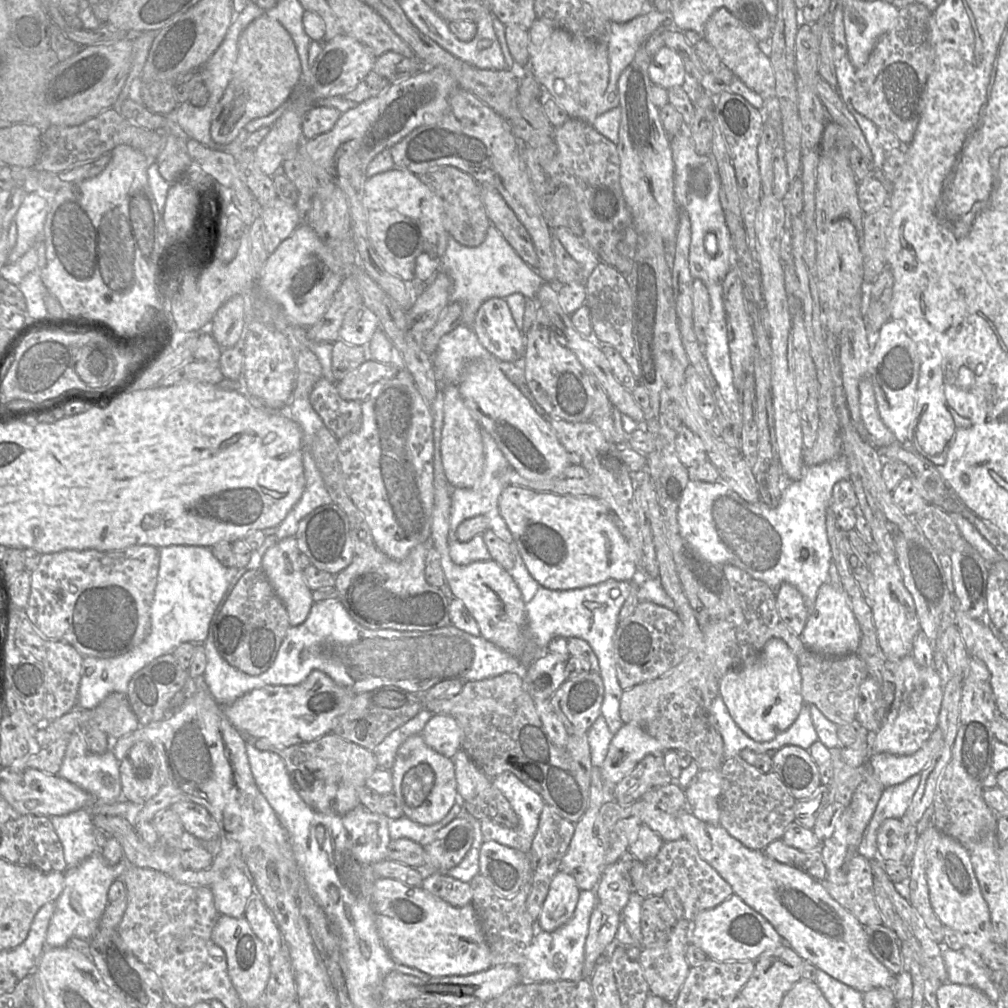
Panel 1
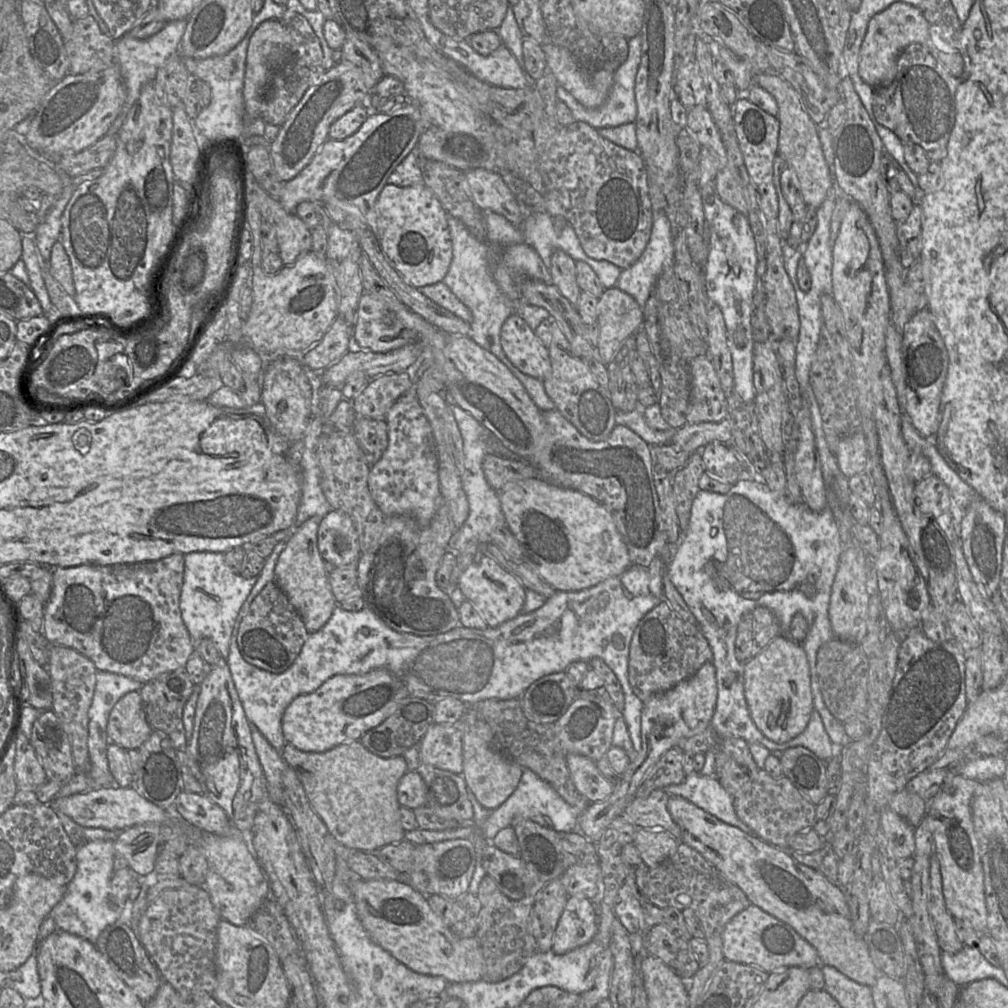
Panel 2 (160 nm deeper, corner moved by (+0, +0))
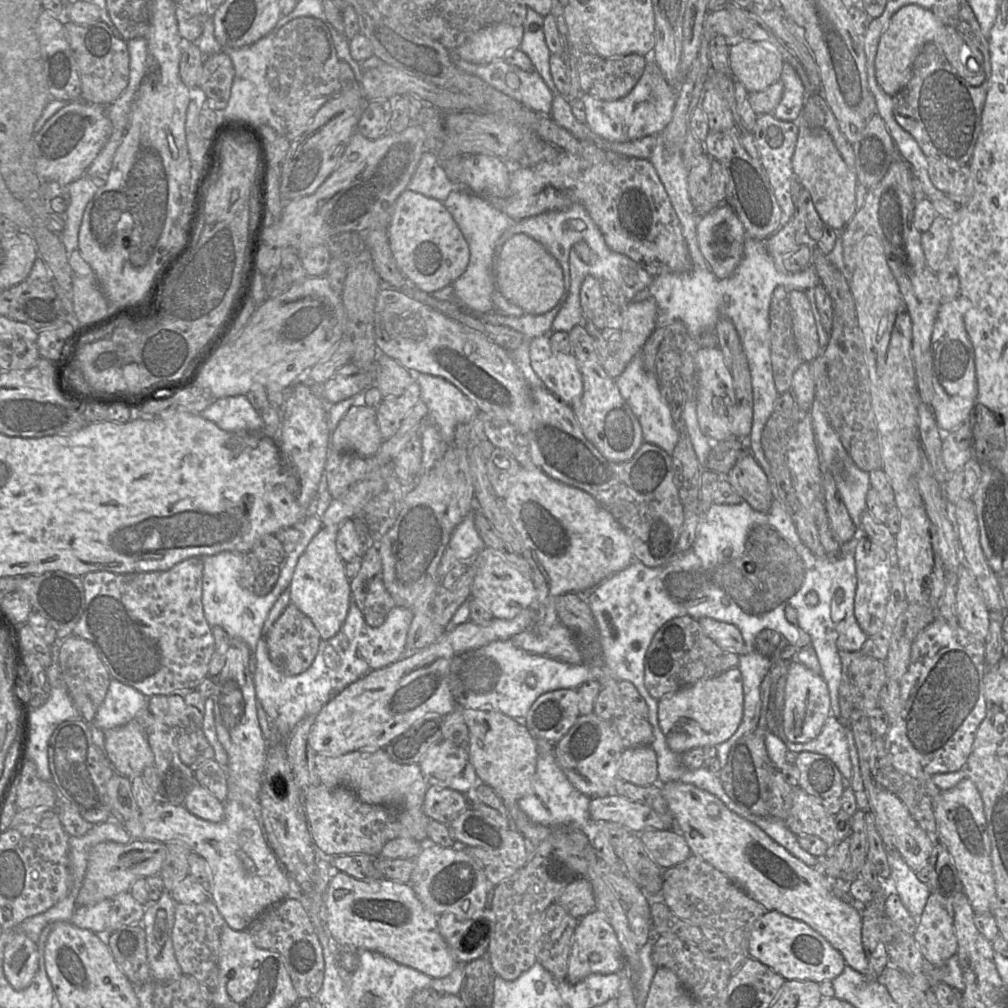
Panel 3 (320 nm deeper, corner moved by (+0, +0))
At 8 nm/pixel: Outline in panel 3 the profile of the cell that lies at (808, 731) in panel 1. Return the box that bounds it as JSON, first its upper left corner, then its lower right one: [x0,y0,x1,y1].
[798,715,852,780]

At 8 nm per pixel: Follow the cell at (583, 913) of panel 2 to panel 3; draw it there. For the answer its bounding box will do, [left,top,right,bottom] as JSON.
[567,909,625,983]

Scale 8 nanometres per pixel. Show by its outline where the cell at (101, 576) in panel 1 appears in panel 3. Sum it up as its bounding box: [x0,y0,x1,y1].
[73,557,215,697]

